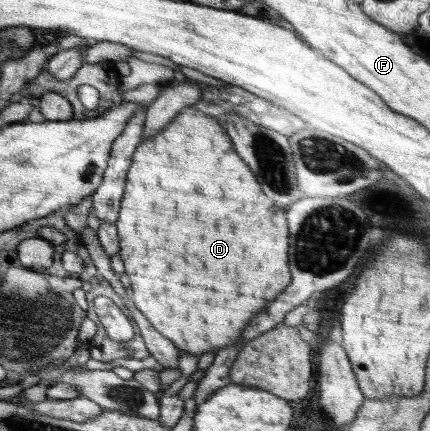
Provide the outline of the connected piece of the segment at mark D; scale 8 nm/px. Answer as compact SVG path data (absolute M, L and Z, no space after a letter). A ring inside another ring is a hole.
M191 106L178 113L171 124L166 125L152 140L139 144L134 153L134 162L128 170L126 180L126 192L121 200L115 225L119 236L119 255L125 266L125 273L130 279L130 288L134 290L133 298L136 308L148 319L148 322L164 338L171 340L179 352L200 357L211 350L216 353L224 346L236 344L246 324L254 318L256 312L260 312L268 302L276 300L276 296L290 284L290 268L288 268L288 226L284 218L284 210L272 204L256 182L254 174L246 168L246 164L236 156L230 136L220 128L220 124L214 118L204 114Z

